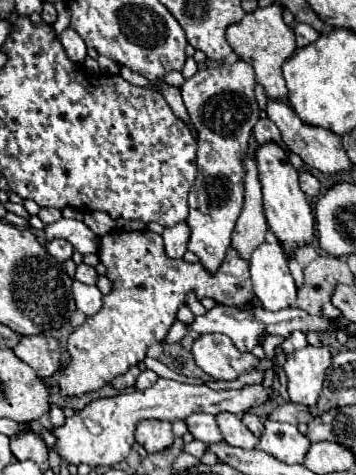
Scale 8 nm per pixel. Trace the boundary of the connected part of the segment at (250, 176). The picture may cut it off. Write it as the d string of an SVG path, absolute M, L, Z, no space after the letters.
M246 157L244 167L246 167L246 177L244 177L246 199L244 199L244 209L236 223L236 231L232 233L232 245L244 259L248 259L250 253L264 241L268 225L262 209L262 191L256 163L250 157Z

